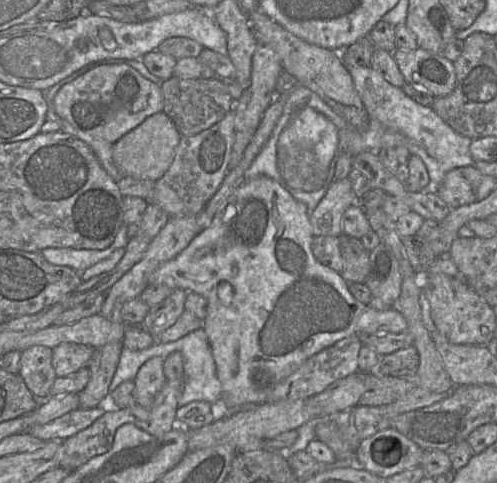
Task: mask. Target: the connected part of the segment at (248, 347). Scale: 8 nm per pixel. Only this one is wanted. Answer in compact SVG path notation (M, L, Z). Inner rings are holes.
M257 176L245 180L213 217L211 224L206 229L200 230L183 251L159 266L149 278L148 285L164 284L172 288L183 289L187 293L198 293L206 298L207 312L203 327L211 346L216 374L222 384L221 400L224 402L228 413L234 413L247 406L265 403L272 390L297 370L308 358L345 337L357 335L360 317L370 308L374 308L371 304L363 304L355 299L349 291L349 283L343 279L341 274L322 265L314 257L311 249L313 238L313 229L305 204L294 199L277 181L266 176ZM233 208L235 208L235 214L225 224L222 218Z

